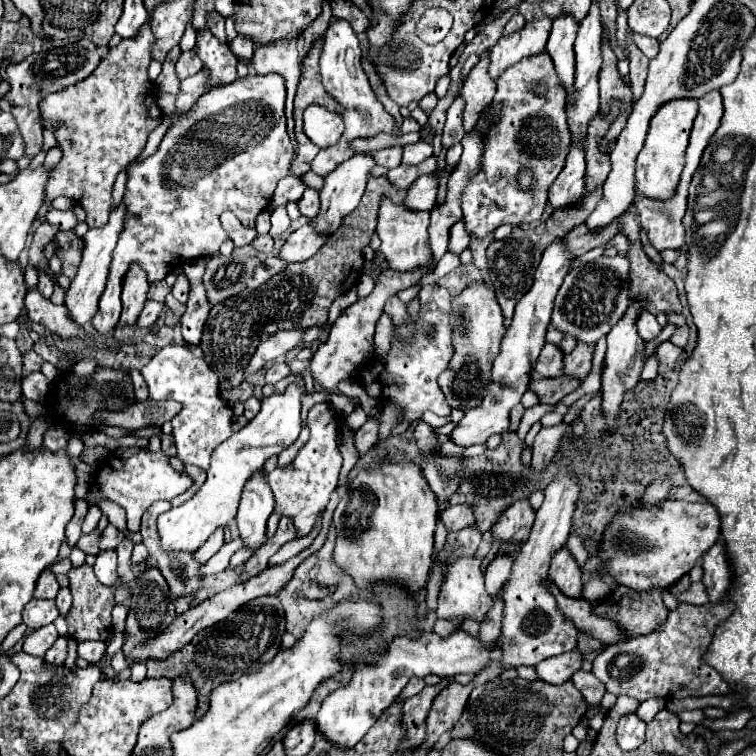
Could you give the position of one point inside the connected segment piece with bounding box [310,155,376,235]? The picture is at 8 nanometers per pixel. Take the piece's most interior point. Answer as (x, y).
(340, 194)

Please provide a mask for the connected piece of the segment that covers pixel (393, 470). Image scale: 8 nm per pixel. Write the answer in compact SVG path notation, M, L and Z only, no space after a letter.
M406 453L384 457L374 473L358 473L348 483L348 495L334 511L338 531L334 561L362 589L378 579L396 579L408 585L416 597L432 567L436 513L438 503L420 467Z

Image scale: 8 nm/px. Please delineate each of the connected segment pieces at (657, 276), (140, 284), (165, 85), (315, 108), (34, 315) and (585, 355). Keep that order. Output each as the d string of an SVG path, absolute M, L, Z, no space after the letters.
M624 211L622 217L618 219L618 227L622 227L622 235L628 237L630 241L630 249L626 253L626 257L630 259L630 293L632 293L632 301L645 300L647 303L646 309L653 315L658 313L664 313L664 311L676 311L680 313L682 311L682 305L678 301L678 293L676 293L676 285L674 281L662 273L662 269L658 265L654 265L648 255L644 253L642 249L642 243L640 243L640 225L638 225L638 219L636 219L636 211Z
M132 265L130 273L124 279L122 289L122 319L120 319L122 325L126 327L136 325L136 319L146 303L146 293L148 293L146 273L138 265Z
M174 47L174 49L168 53L166 61L162 63L162 73L160 73L160 77L156 79L156 87L158 87L160 91L172 93L172 95L176 95L178 89L180 89L180 79L178 79L176 71L174 71L174 63L176 63L178 55L180 55L180 49Z
M312 105L304 111L304 133L318 147L334 145L344 131L344 121L338 113L330 113L320 105Z
M38 289L26 291L24 305L26 305L26 315L32 323L40 323L40 325L50 329L52 333L58 333L64 339L86 335L86 329L76 325L68 317L66 307L56 307L50 299L44 299Z
M576 343L574 351L564 357L566 375L586 379L586 375L592 369L592 355L594 355L594 347L586 347L586 343Z

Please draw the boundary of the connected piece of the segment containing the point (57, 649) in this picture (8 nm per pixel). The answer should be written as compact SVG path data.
M58 637L56 643L46 651L44 661L50 665L62 665L66 659L66 641L68 641L68 637Z

